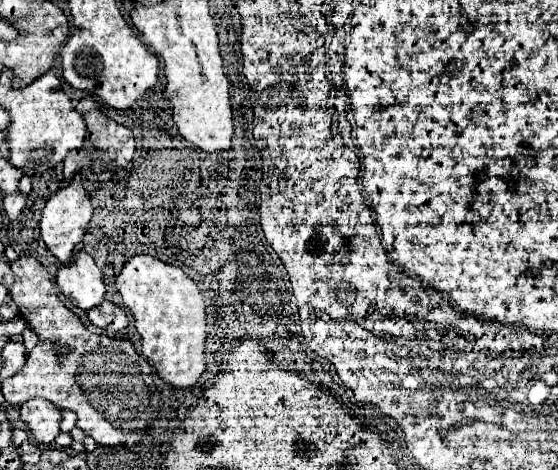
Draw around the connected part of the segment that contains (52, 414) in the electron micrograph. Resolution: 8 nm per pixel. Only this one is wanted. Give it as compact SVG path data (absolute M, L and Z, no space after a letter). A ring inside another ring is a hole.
M35 398L23 404L19 408L19 416L27 424L27 428L33 432L39 444L51 444L61 432L59 430L59 422L61 422L59 410L43 398Z

